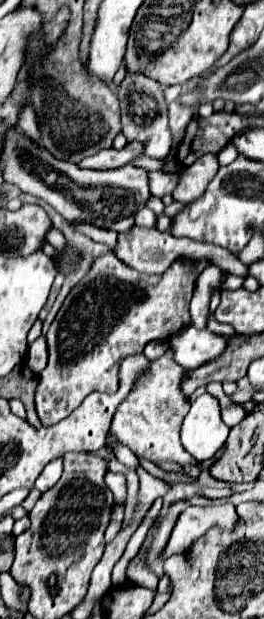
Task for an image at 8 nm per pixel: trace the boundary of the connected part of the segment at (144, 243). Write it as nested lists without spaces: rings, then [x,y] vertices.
[[[132,226],[132,230],[128,230],[128,234],[118,234],[118,242],[116,242],[116,246],[112,248],[112,252],[114,252],[116,258],[120,258],[126,266],[130,266],[130,268],[134,268],[136,272],[142,272],[142,274],[164,274],[176,258],[180,258],[180,256],[190,256],[190,258],[198,258],[198,260],[210,258],[210,262],[214,262],[214,264],[224,272],[242,278],[248,275],[247,267],[240,262],[237,255],[234,257],[232,252],[226,252],[226,250],[220,248],[220,246],[202,244],[202,242],[196,242],[196,240],[190,240],[190,238],[174,238],[174,236],[168,234],[168,232],[144,230],[144,228],[138,228],[138,226]]]

